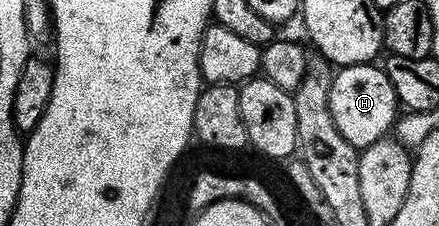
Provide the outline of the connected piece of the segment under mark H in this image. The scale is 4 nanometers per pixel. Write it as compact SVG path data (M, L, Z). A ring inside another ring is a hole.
M373 61L342 67L334 74L329 107L335 128L351 146L358 149L370 147L375 145L375 141L386 138L394 130L399 118L395 89L387 77L384 66Z

